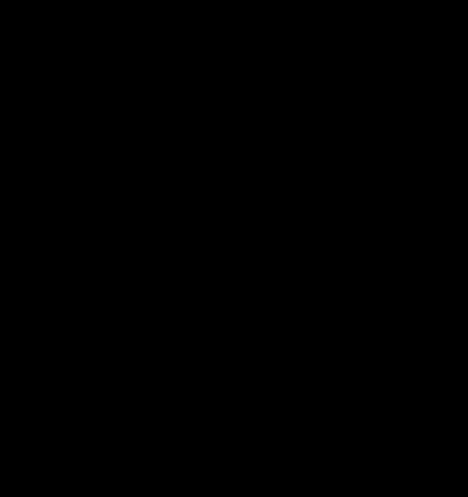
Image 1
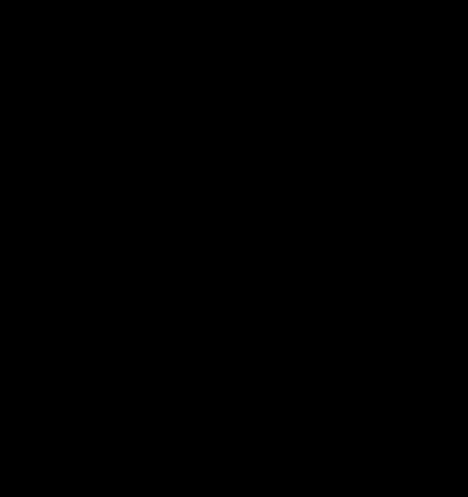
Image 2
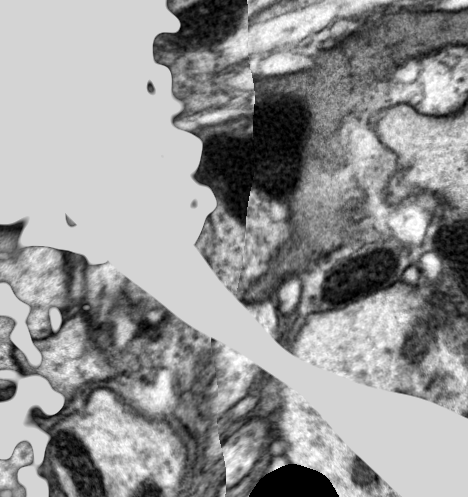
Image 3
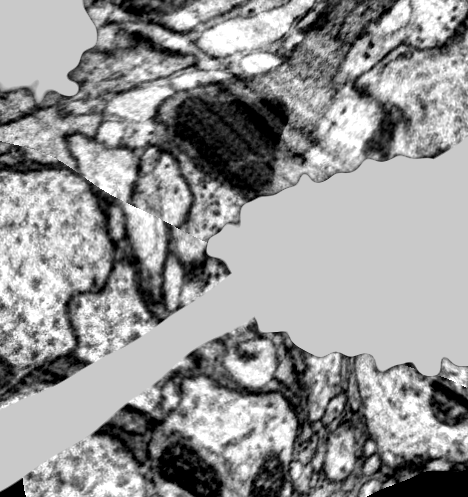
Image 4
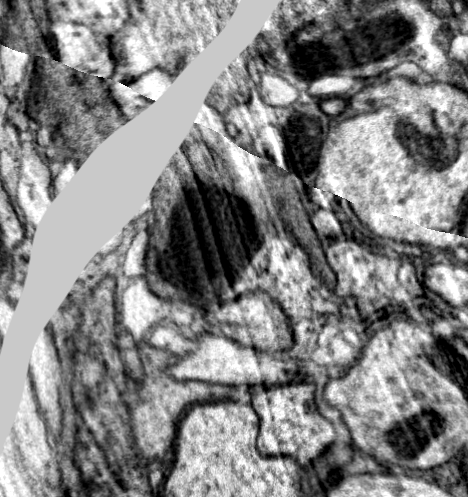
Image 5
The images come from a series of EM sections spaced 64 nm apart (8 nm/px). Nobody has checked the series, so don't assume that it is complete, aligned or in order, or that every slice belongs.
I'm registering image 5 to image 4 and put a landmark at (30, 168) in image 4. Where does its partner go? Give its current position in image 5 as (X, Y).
(171, 455)

